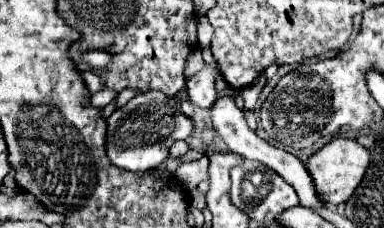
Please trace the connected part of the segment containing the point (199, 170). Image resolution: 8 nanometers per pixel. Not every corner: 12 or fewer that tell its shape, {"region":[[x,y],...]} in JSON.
{"region":[[209,157],[183,163],[177,169],[179,185],[189,193],[209,179]]}

